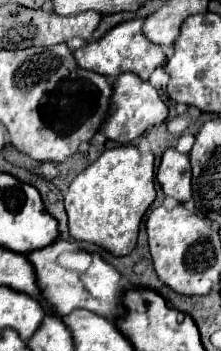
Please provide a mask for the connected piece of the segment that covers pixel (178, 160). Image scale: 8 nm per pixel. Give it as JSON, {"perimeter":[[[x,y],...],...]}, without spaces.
{"perimeter":[[[168,148],[162,158],[156,172],[156,180],[160,182],[166,196],[176,198],[180,204],[188,202],[192,198],[192,184],[190,184],[190,160],[188,154],[178,152],[176,148]]]}

